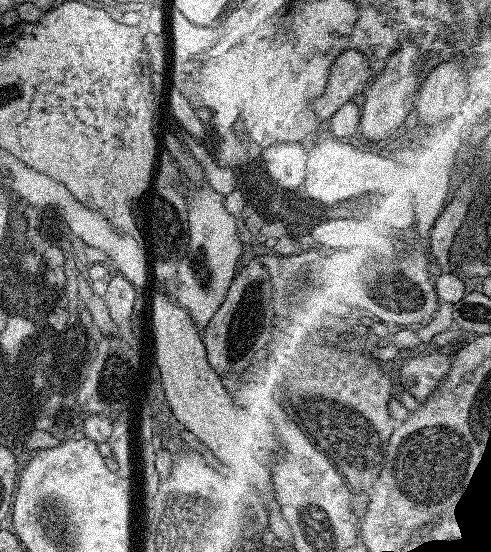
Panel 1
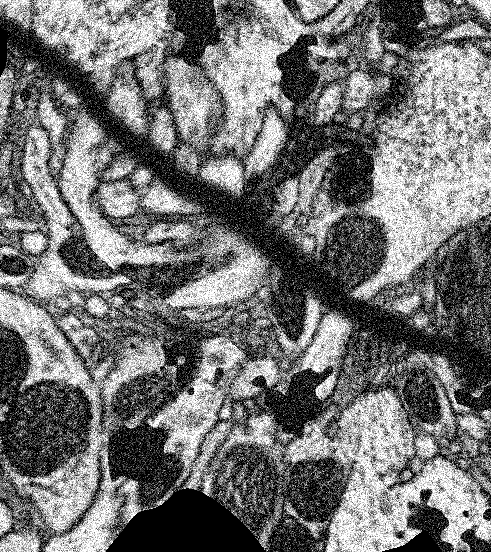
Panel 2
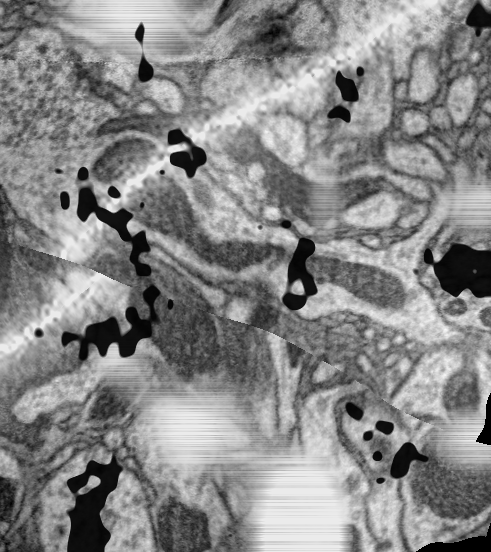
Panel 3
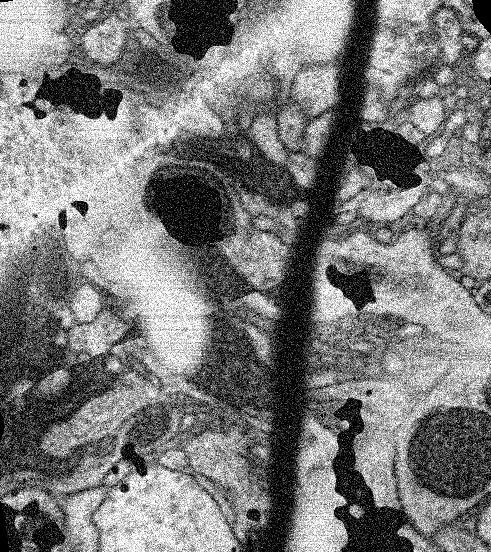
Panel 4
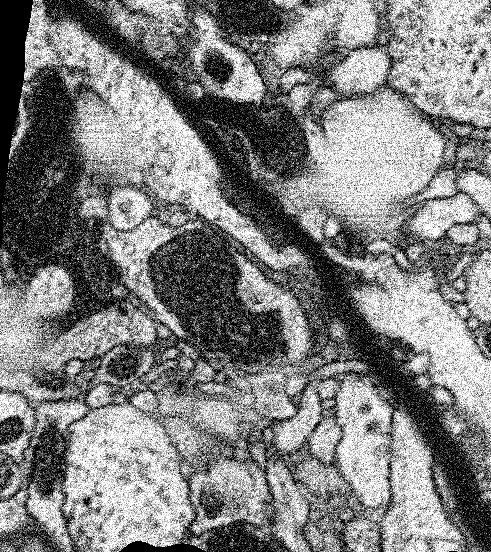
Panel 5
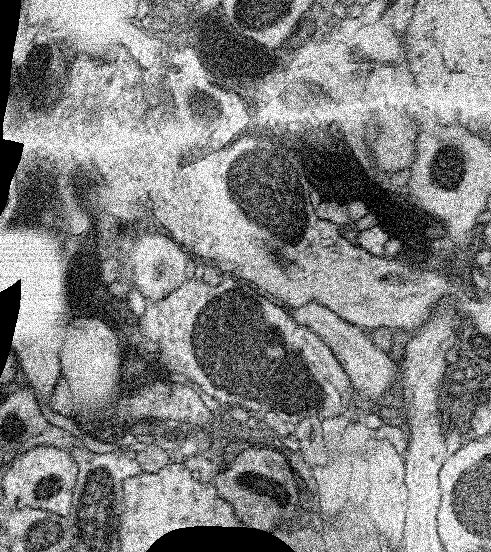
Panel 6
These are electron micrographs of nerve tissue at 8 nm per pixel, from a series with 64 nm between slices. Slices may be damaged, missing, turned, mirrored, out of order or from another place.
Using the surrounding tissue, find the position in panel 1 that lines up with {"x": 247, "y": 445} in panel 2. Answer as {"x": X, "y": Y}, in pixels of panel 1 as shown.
{"x": 207, "y": 503}

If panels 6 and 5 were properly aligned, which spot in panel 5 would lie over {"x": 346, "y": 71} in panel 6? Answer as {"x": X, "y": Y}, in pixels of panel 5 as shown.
{"x": 328, "y": 57}

